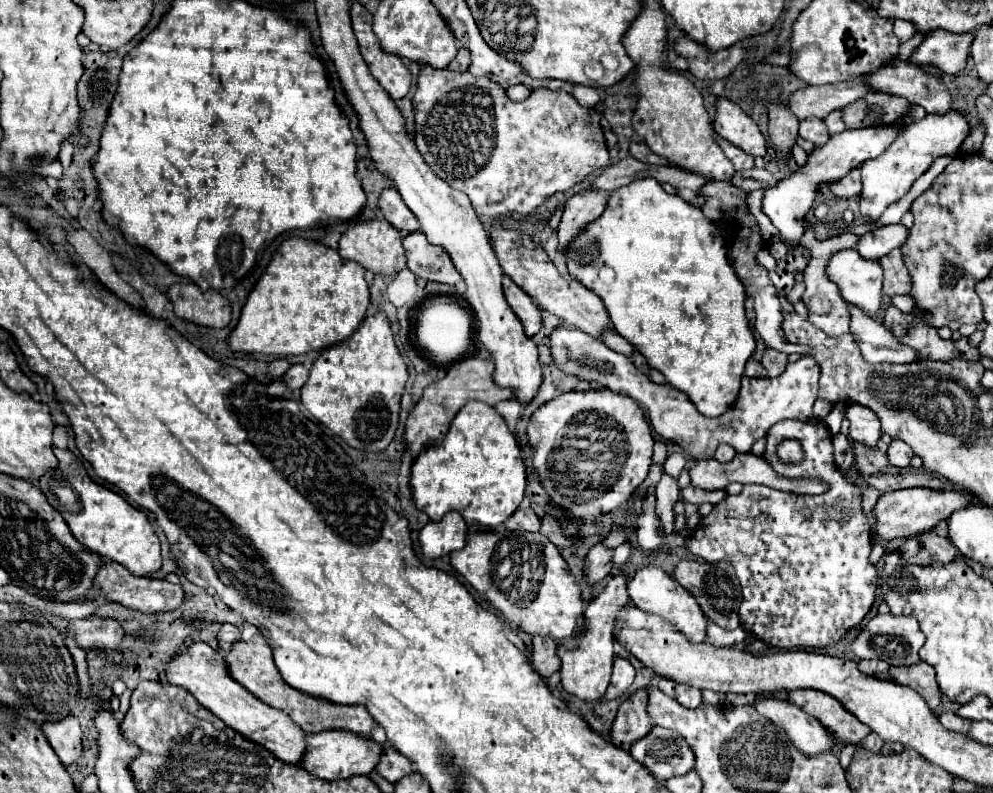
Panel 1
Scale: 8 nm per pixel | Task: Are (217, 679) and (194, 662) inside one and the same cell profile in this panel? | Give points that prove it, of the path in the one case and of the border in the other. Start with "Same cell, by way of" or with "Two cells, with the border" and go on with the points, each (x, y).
Same cell, by way of (203, 674)

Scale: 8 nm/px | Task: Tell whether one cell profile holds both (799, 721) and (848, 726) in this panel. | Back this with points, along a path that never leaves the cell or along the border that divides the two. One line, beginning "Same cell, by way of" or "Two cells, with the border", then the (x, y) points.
Two cells, with the border (789, 699), (794, 705), (808, 713), (808, 715), (815, 717), (829, 731), (829, 736), (840, 747)

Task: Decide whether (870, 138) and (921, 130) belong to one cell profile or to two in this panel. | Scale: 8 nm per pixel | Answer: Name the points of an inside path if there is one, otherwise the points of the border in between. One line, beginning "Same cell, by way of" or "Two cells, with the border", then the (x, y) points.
Two cells, with the border (860, 168), (866, 161), (882, 155), (897, 139), (903, 128), (922, 120), (927, 114)

